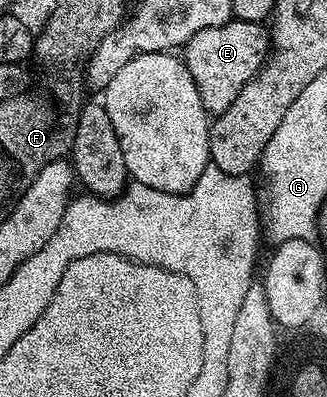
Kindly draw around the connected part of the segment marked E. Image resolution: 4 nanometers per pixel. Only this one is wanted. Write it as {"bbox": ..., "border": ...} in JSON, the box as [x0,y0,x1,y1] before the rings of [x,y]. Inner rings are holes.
{"bbox":[184,18,272,117],"border":[[[232,18],[224,26],[212,26],[208,30],[200,30],[184,45],[186,65],[200,90],[200,100],[204,102],[206,111],[211,117],[228,110],[228,106],[232,106],[232,102],[236,102],[236,94],[240,94],[240,90],[244,90],[244,86],[248,86],[248,82],[252,82],[252,78],[258,75],[263,64],[266,63],[266,58],[272,51],[272,36],[269,31],[265,32],[262,28],[265,27],[257,20]]]}

